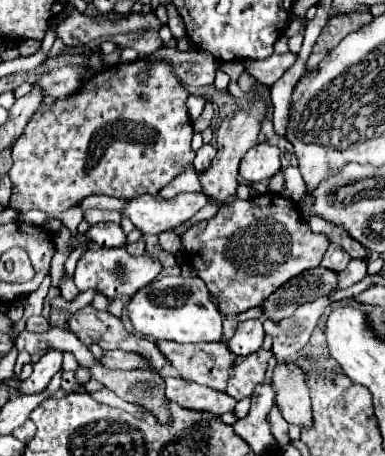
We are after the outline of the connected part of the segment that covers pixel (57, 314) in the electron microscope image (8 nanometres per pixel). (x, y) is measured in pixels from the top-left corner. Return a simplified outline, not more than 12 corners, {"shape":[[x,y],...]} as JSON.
{"shape":[[94,290],[82,292],[76,300],[62,296],[50,301],[50,326],[69,330],[69,314],[89,306]]}

